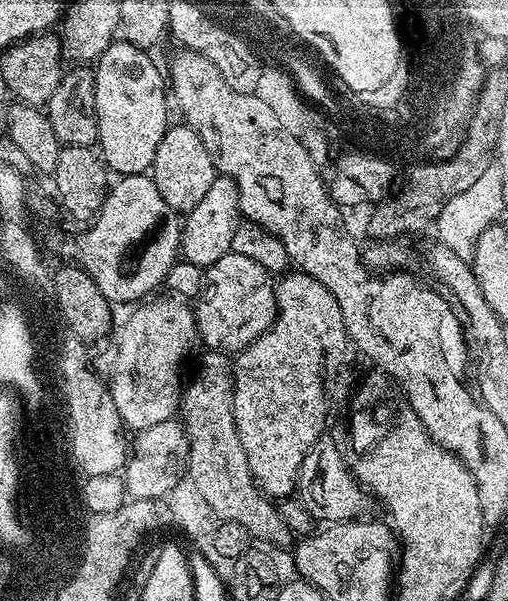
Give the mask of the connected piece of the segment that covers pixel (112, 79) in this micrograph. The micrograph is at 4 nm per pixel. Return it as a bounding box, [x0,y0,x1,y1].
[93,38,171,176]

